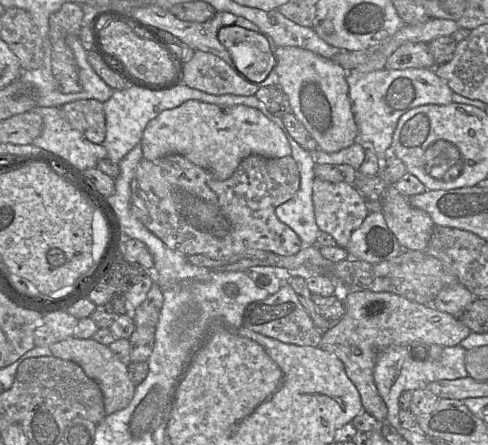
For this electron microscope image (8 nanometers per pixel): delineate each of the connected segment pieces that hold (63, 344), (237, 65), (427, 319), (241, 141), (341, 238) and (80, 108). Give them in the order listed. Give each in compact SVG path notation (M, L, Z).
M73 336L53 343L48 348L52 353L51 356L75 362L89 378L98 383L103 394L106 416L123 410L129 405L134 397L136 386L129 376L127 362L120 360L108 346L91 338L78 339Z
M238 25L223 26L219 41L228 49L234 68L253 83L262 83L276 66L276 56L264 35Z
M349 291L344 299L345 314L322 335L318 347L333 353L344 364L348 378L357 388L364 410L379 423L385 422L387 406L374 382L374 367L380 351L392 346L408 346L412 342L457 346L472 331L456 316L432 306L420 304L391 292Z
M188 100L159 113L147 123L140 145L145 160L181 155L205 169L216 180L228 179L241 161L250 155L266 158L291 155L290 143L281 128L258 109L245 105L221 108L198 100Z
M316 177L313 182L312 199L315 221L319 230L330 234L339 247L346 248L352 233L361 226L369 214L367 199L352 184L346 182L332 183Z
M84 99L66 103L62 107L74 129L90 142L96 144L104 142L106 119L102 102L96 99Z

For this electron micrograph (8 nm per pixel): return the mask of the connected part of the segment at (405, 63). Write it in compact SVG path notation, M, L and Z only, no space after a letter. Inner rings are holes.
M407 42L397 48L388 58L385 68L403 70L407 68L429 68L436 66L428 43Z

